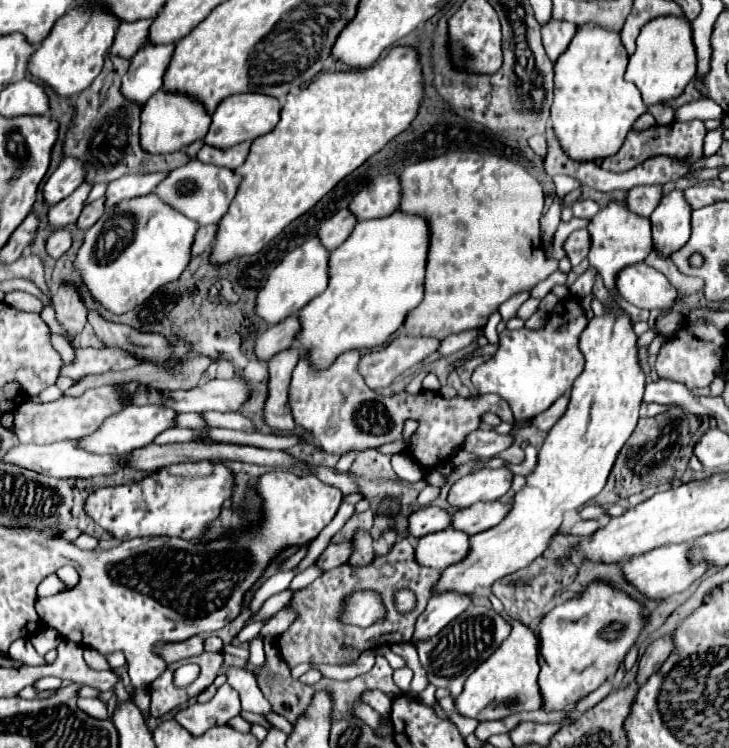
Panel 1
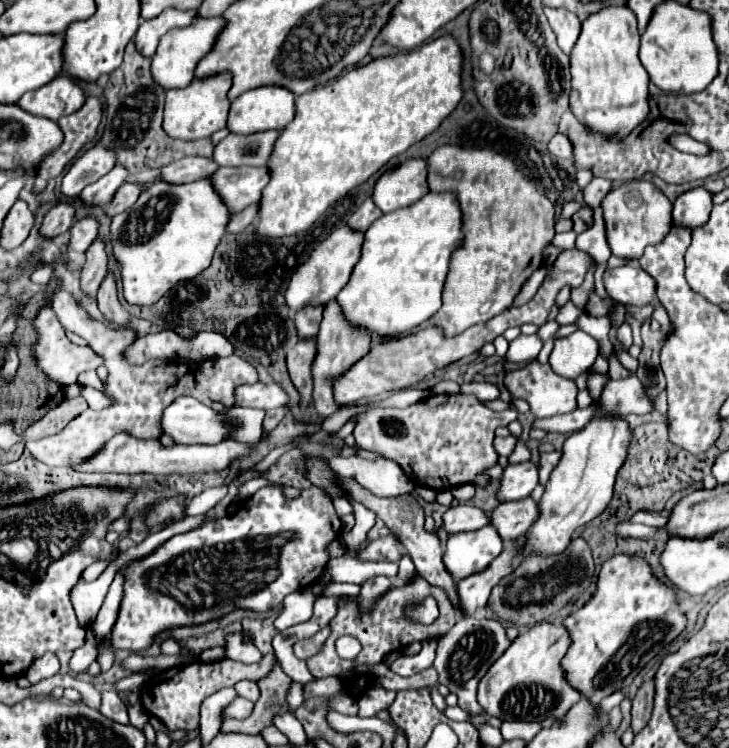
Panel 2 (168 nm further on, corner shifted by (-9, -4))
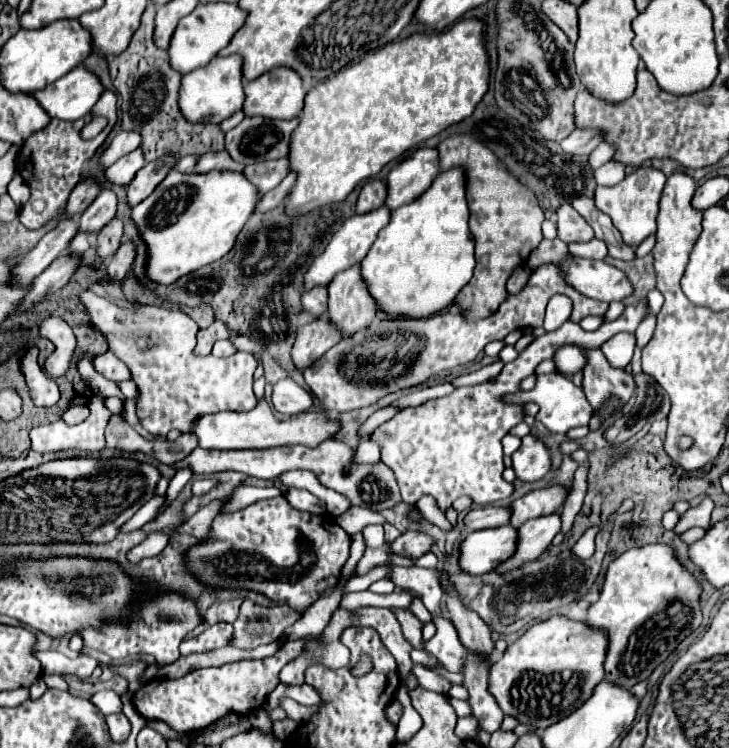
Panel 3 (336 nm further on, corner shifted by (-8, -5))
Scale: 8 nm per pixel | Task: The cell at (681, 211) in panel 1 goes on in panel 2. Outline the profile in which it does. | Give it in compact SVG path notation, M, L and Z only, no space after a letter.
M692 188L676 198L672 208L672 222L692 230L708 220L710 210L712 210L712 194L704 188Z

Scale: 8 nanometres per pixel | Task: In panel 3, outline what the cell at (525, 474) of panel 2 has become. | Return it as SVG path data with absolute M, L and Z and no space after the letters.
M535 435L521 439L521 447L513 453L513 469L521 481L539 481L551 469L551 451Z

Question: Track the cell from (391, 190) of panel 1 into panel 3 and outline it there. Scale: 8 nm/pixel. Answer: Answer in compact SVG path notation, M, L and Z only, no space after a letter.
M431 147L415 149L415 157L407 157L397 163L387 177L387 201L389 209L397 209L423 195L439 173L439 153Z

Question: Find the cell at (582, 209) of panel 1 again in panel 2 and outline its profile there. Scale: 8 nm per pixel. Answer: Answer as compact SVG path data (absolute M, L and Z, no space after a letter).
M582 206L582 208L572 216L572 220L574 220L574 232L580 234L580 232L584 232L586 228L590 228L590 226L594 224L594 212L592 212L592 208Z

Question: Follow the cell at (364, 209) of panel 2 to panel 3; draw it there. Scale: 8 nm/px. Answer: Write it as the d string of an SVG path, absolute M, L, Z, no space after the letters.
M373 179L363 185L359 199L357 199L357 213L369 213L385 203L387 197L387 185L381 179Z

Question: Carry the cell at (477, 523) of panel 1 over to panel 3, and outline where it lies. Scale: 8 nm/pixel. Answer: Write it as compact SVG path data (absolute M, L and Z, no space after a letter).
M563 485L535 489L535 491L527 493L525 497L513 501L513 505L511 505L511 509L513 509L511 525L521 527L525 521L529 521L533 517L555 513L557 509L563 507L567 493L569 493L569 489L563 487Z

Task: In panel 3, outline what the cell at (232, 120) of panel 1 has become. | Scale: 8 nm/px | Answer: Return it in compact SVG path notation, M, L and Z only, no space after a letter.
M271 69L245 83L245 115L293 119L303 109L305 87L293 69Z

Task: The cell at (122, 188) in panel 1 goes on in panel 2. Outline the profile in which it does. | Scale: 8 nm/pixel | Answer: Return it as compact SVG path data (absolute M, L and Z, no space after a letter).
M188 156L182 160L176 160L174 164L168 164L160 168L158 180L166 180L168 184L190 184L194 180L206 178L218 168L216 162L210 158L200 158L200 156Z

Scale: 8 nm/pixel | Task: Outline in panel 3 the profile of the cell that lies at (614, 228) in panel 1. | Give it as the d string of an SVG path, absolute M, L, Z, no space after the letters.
M637 167L621 183L611 185L611 187L603 187L603 185L597 187L595 205L611 217L613 225L621 231L623 241L627 245L637 247L645 237L649 237L657 231L655 219L657 219L659 197L665 187L665 181L667 181L667 177L663 175L663 171L653 169L653 167Z

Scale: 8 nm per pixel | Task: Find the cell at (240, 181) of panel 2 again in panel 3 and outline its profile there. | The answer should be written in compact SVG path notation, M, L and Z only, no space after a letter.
M281 157L281 159L273 159L273 161L261 161L257 165L247 165L243 173L247 175L247 179L251 183L257 185L259 193L267 193L269 189L277 187L289 171L291 171L289 157Z

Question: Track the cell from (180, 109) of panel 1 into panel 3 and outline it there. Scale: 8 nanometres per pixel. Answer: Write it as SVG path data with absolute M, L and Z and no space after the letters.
M229 55L229 57L215 57L209 61L209 65L195 69L193 73L187 73L181 81L181 91L179 91L179 107L181 113L197 123L221 123L235 111L243 107L245 93L243 93L243 61L241 55Z

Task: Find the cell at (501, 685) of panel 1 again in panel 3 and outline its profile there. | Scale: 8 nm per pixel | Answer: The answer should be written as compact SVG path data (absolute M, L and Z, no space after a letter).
M553 615L525 631L503 657L493 663L489 691L503 713L523 725L547 729L579 709L593 693L593 687L605 677L605 631L593 629L585 621L573 621L565 615Z

